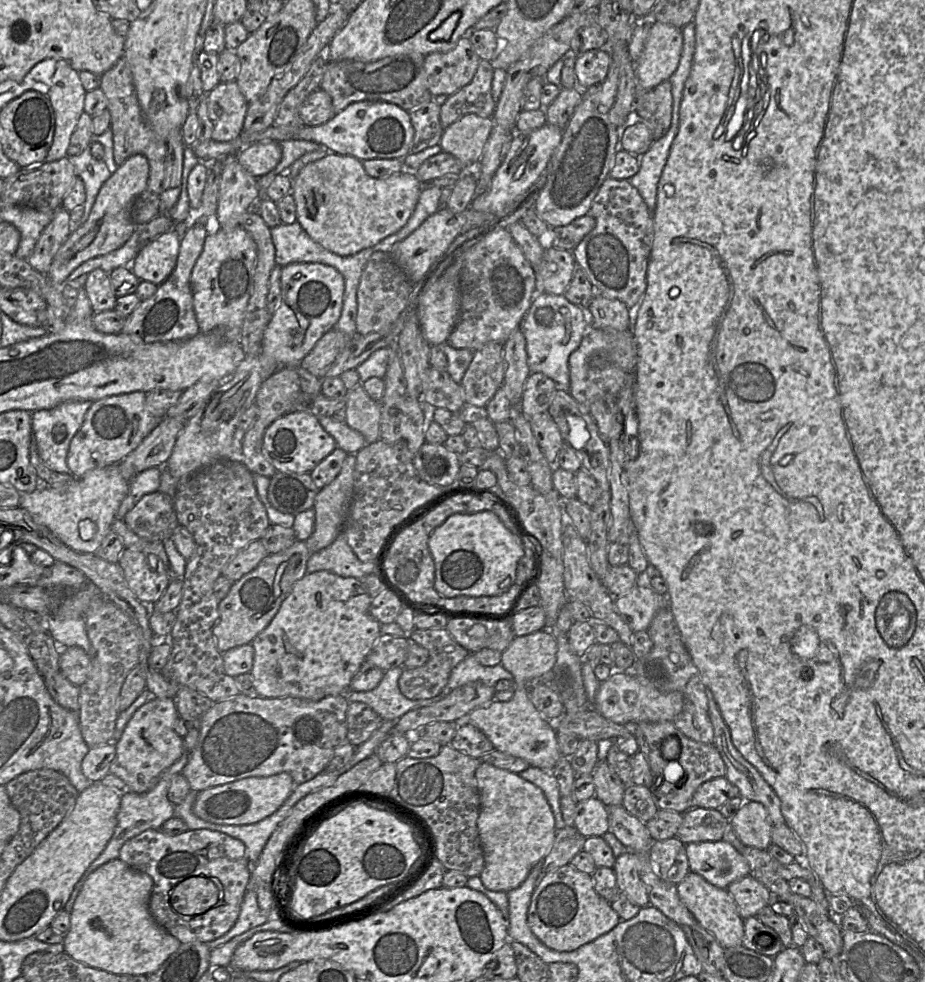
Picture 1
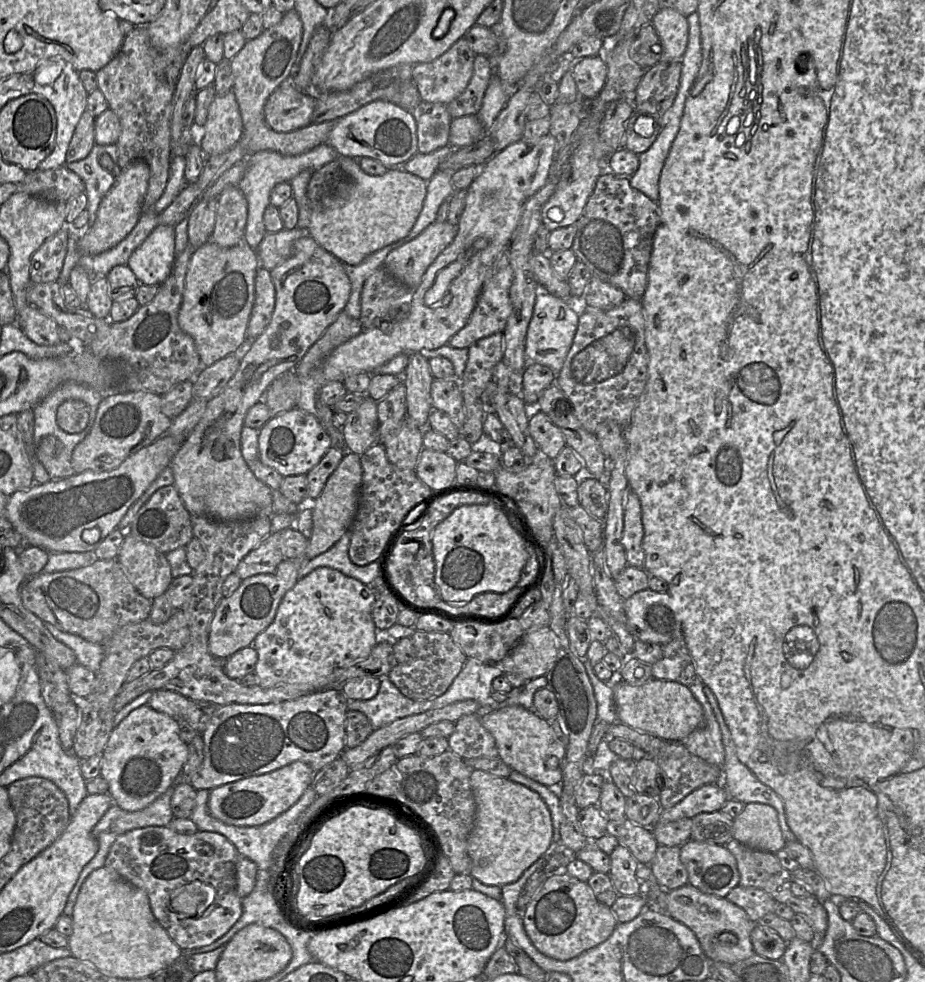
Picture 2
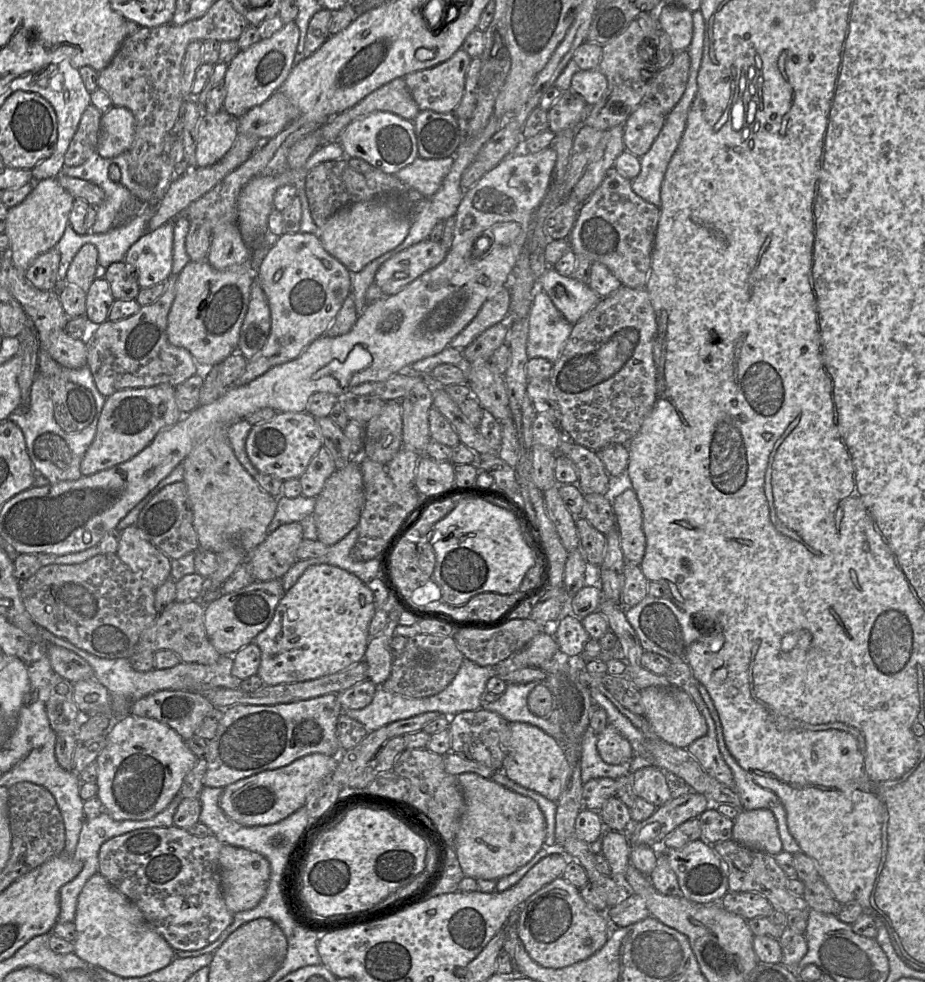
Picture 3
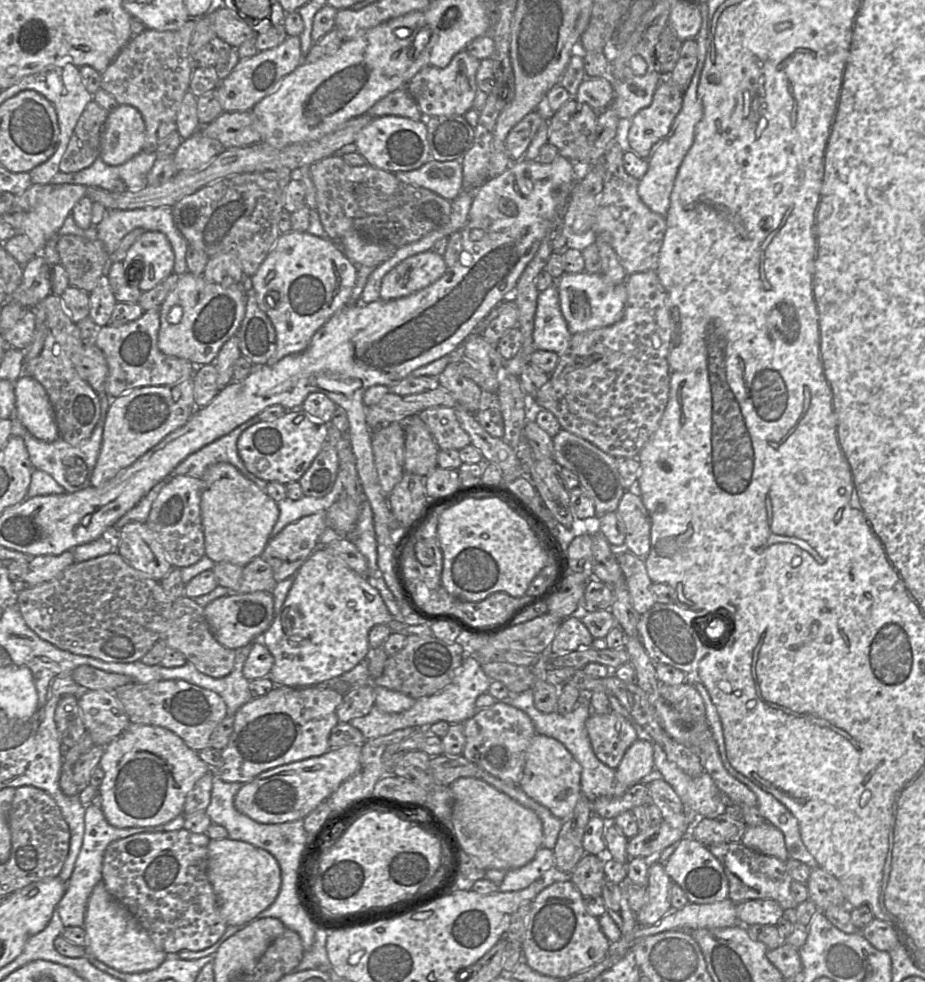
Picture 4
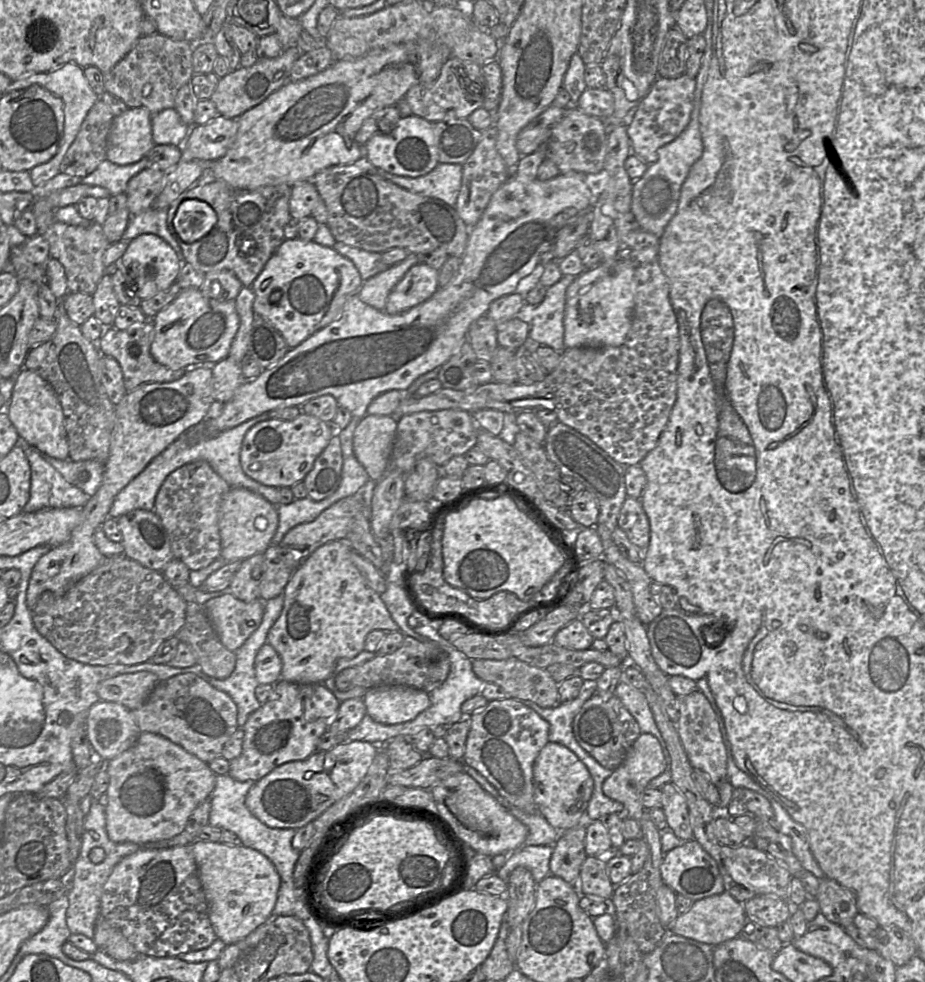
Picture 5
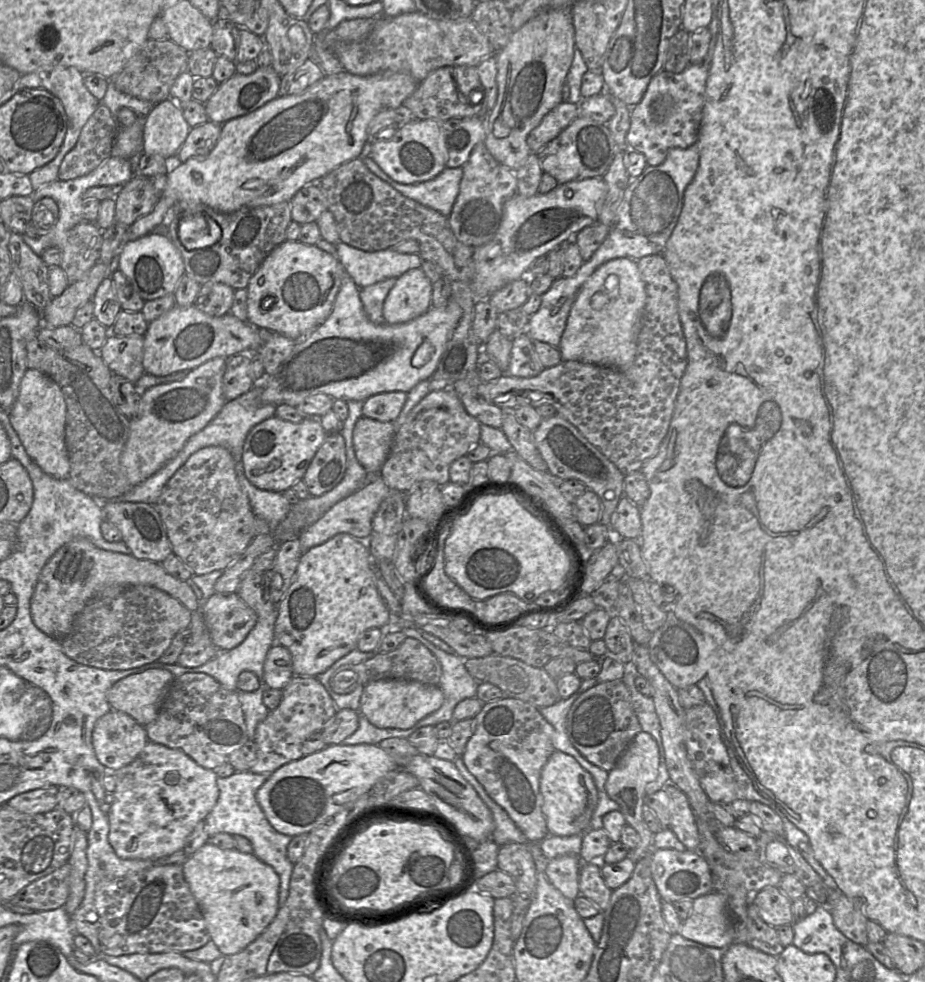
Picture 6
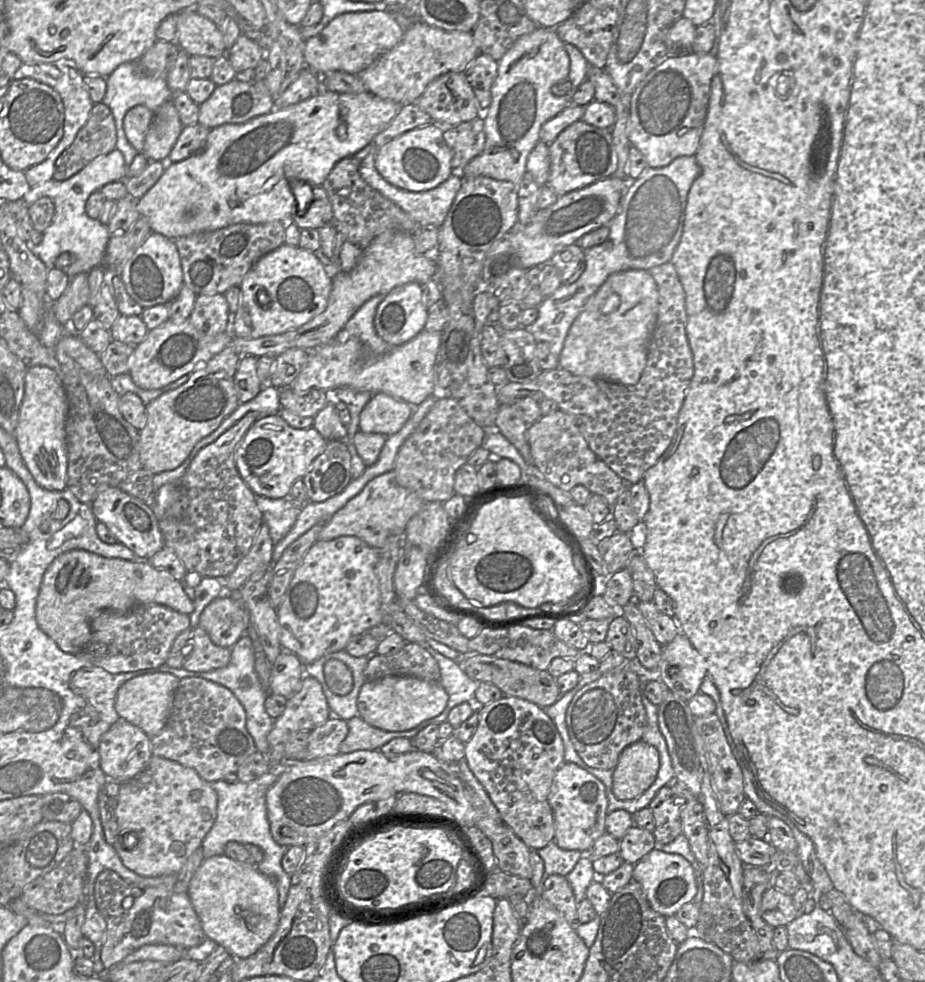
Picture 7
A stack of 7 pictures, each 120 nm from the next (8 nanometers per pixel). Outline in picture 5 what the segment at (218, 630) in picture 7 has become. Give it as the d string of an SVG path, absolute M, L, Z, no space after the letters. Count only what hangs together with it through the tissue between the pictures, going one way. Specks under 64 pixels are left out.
M225 594L208 600L204 609L222 645L234 652L260 626L264 602L244 602L233 594Z

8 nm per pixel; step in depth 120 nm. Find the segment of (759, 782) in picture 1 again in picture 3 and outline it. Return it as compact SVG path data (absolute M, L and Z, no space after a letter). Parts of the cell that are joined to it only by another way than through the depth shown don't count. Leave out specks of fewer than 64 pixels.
M700 683L698 688L715 722L718 747L724 761L732 771L735 782L734 790L740 797L742 808L744 810L768 809L772 811L777 820L783 850L791 854L802 852L800 845L789 831L787 812L781 799L772 791L760 787L730 754L724 740L723 726L717 708L707 689Z

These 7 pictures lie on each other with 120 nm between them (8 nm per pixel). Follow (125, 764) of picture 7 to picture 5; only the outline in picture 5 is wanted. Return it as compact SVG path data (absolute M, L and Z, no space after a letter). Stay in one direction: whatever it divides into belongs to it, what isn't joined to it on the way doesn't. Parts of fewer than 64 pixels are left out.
M99 700L88 711L86 732L94 753L110 761L128 750L141 730L125 706Z

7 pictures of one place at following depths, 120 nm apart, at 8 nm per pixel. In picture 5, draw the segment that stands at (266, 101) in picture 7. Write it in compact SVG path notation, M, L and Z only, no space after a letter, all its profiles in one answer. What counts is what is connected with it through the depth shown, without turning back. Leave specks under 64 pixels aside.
M298 47L283 51L272 59L259 59L250 67L238 67L230 74L220 78L210 100L218 114L229 119L238 119L244 112L263 102L270 94L280 89L289 81L289 74L295 61L304 53Z

